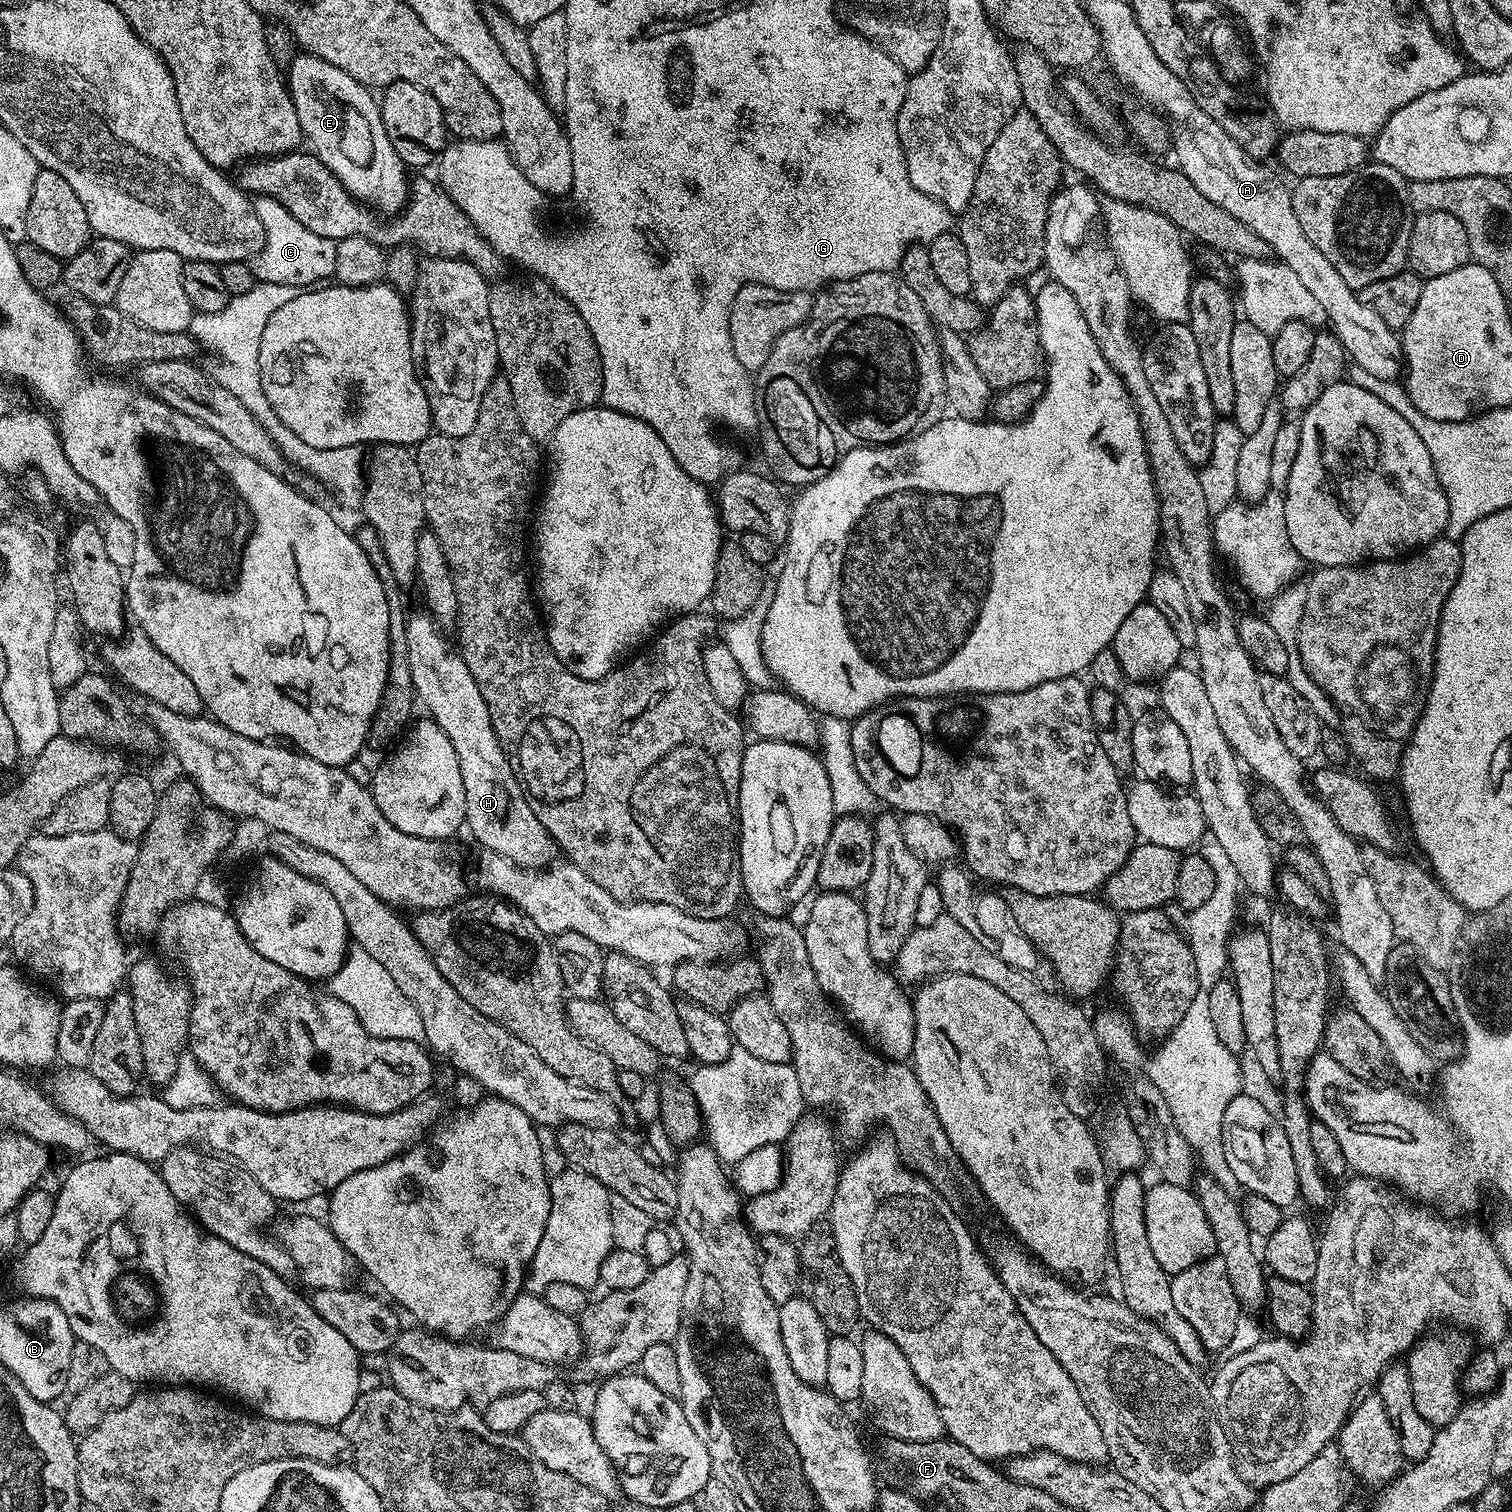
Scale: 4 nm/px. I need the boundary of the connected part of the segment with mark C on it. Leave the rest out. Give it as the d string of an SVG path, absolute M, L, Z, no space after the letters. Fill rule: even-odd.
M270 196L259 197L254 204L258 222L264 231L264 244L254 257L254 271L259 283L278 282L282 286L294 286L297 290L312 286L312 237L310 230L282 206L282 202Z

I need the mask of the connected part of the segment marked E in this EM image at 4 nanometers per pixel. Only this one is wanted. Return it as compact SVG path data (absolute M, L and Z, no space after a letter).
M299 55L286 68L286 83L298 114L300 131L312 155L319 158L361 204L388 216L403 212L408 203L410 176L386 134L377 97L350 78L346 70L338 70L338 66L330 66L330 62L317 56Z

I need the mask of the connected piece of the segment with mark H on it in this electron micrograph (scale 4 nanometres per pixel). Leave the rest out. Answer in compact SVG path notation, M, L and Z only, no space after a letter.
M413 611L409 615L406 642L415 699L424 703L428 711L425 713L448 735L454 754L458 754L462 787L466 790L464 822L467 831L472 831L481 849L498 854L520 868L549 867L558 856L556 843L542 822L538 822L534 810L530 810L530 802L516 777L513 761L500 744L486 698L482 698L474 674L470 674L453 641L451 644L443 635L447 636L427 611Z

